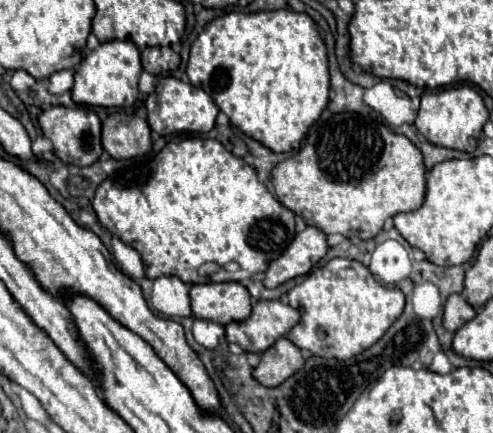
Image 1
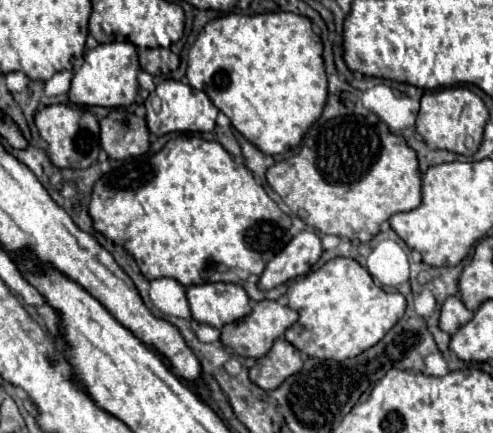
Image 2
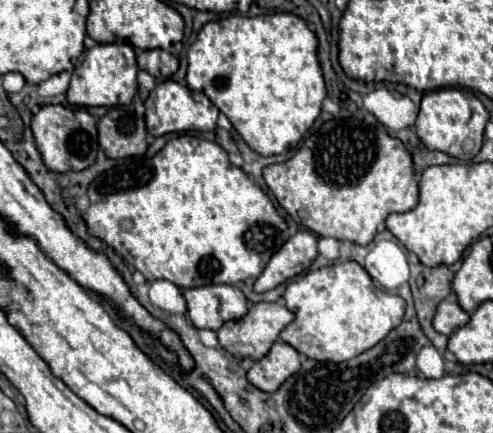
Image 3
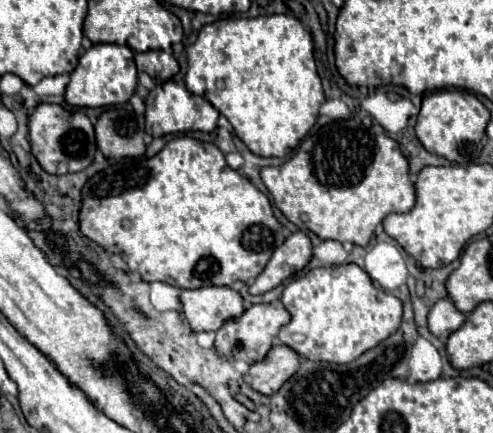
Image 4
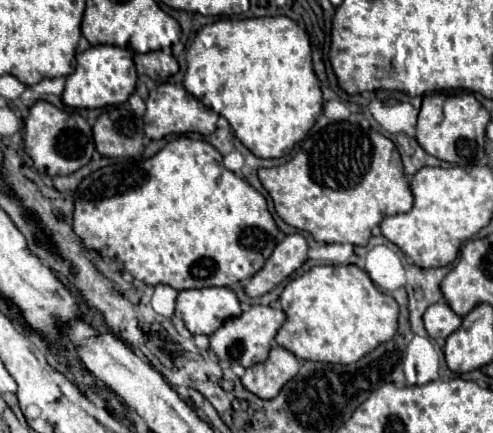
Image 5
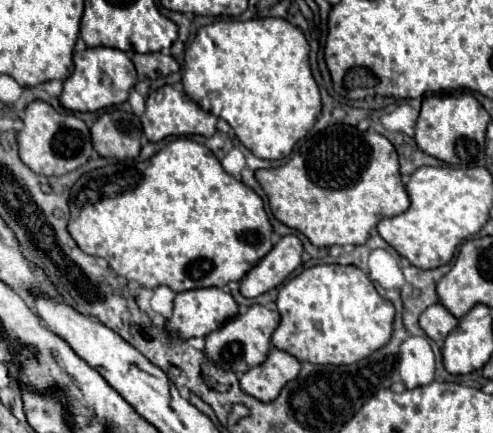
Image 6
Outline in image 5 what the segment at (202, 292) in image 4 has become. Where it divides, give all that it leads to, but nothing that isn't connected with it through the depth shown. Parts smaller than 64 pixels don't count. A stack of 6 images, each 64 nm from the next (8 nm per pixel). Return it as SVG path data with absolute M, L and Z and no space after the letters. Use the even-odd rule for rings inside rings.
M228 288L182 290L176 298L176 316L184 322L190 334L210 336L228 318L240 314L240 302Z

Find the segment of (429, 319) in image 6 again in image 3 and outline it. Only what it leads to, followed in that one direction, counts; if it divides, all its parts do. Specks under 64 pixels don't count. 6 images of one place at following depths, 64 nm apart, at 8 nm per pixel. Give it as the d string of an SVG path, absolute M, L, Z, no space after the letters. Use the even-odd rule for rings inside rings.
M446 298L438 304L436 314L432 318L432 326L434 326L436 332L440 332L444 336L450 336L460 326L464 326L468 322L468 318L470 318L470 314L464 312L454 298Z

